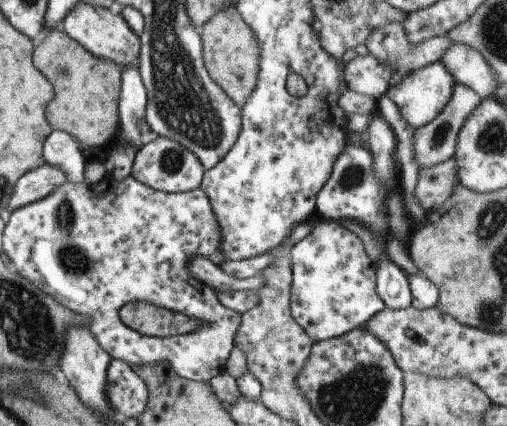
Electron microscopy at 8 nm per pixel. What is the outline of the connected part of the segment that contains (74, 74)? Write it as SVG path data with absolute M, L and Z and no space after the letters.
M48 28L46 37L33 48L33 59L38 71L42 71L56 89L56 95L46 107L46 119L54 129L70 131L83 149L100 147L117 137L122 66L96 57L65 31L55 28Z

